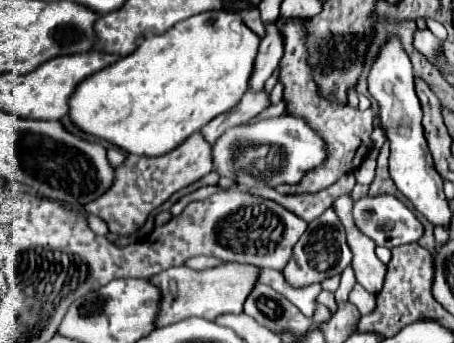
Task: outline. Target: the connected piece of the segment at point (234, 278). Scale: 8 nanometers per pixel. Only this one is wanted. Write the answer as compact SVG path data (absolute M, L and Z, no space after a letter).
M221 263L217 267L203 269L203 271L195 271L183 265L151 277L151 283L155 283L163 293L157 327L165 327L189 317L203 317L207 321L213 321L223 313L243 313L243 303L247 295L255 289L259 281L259 273L261 273L259 267Z

